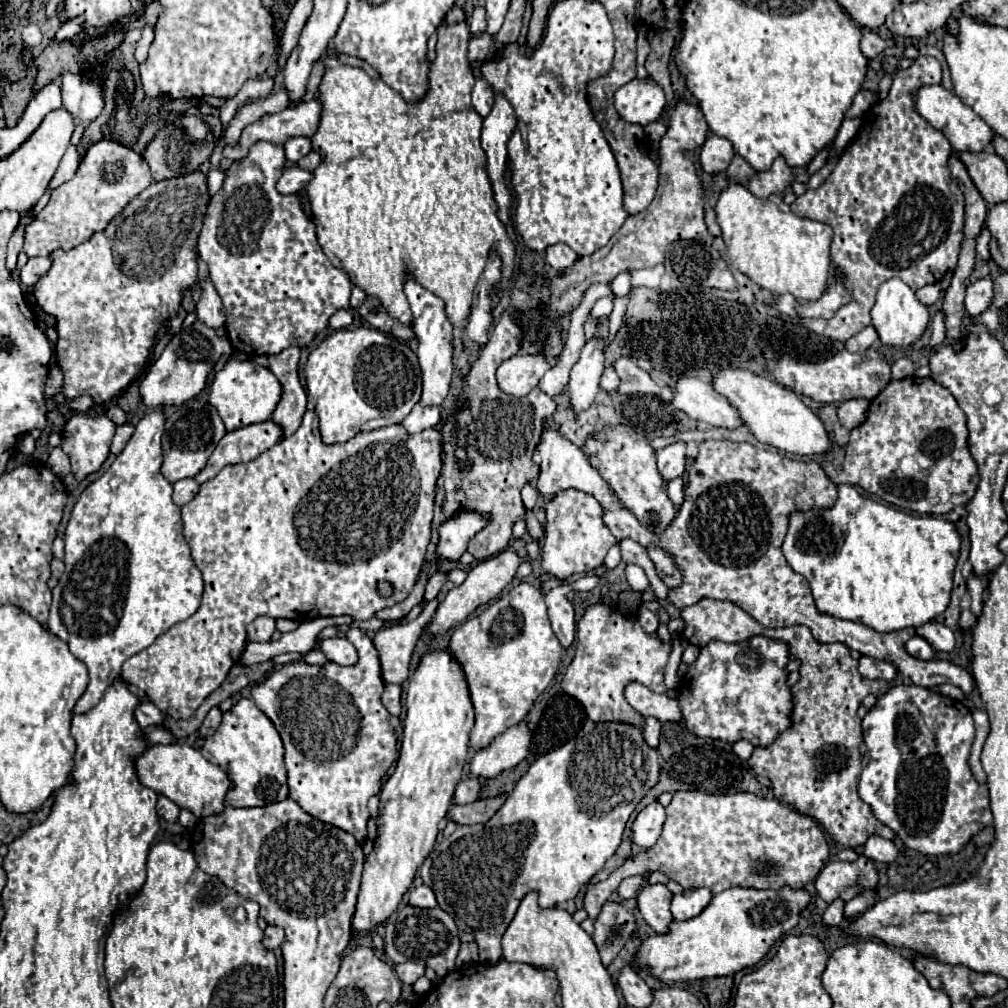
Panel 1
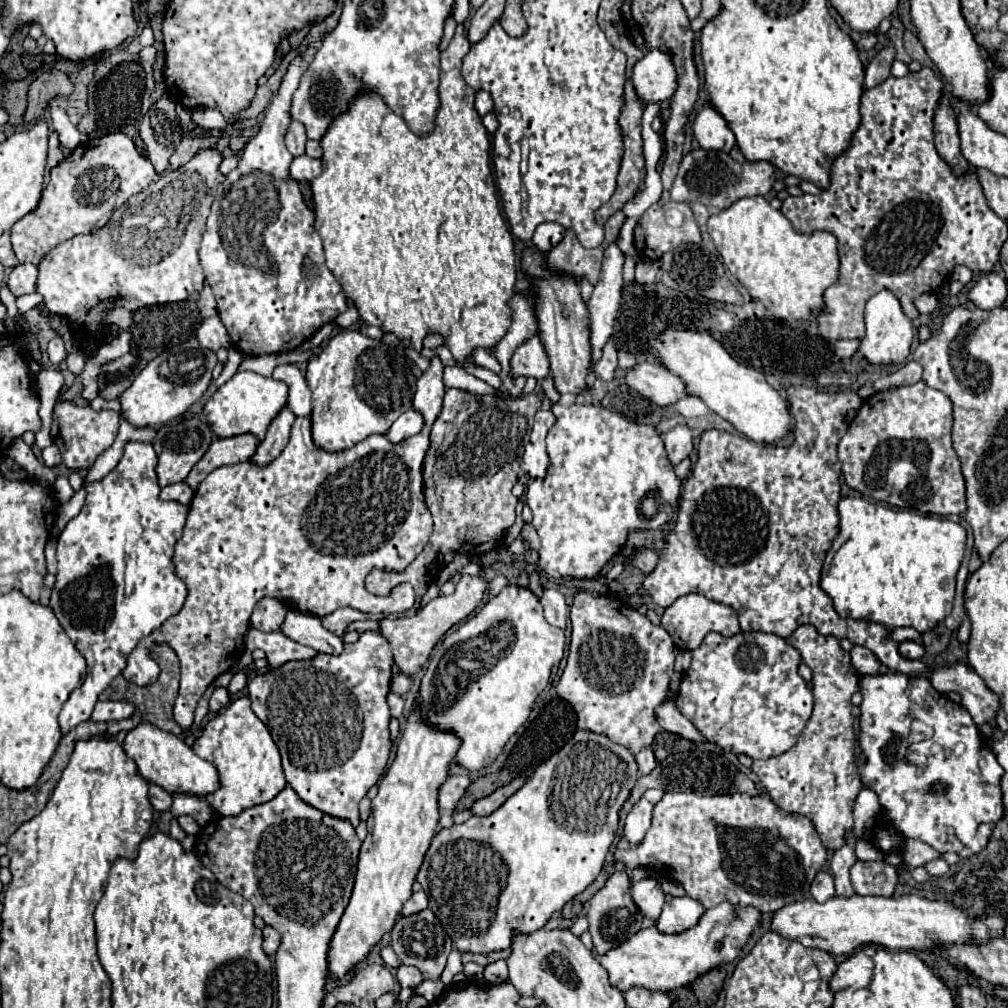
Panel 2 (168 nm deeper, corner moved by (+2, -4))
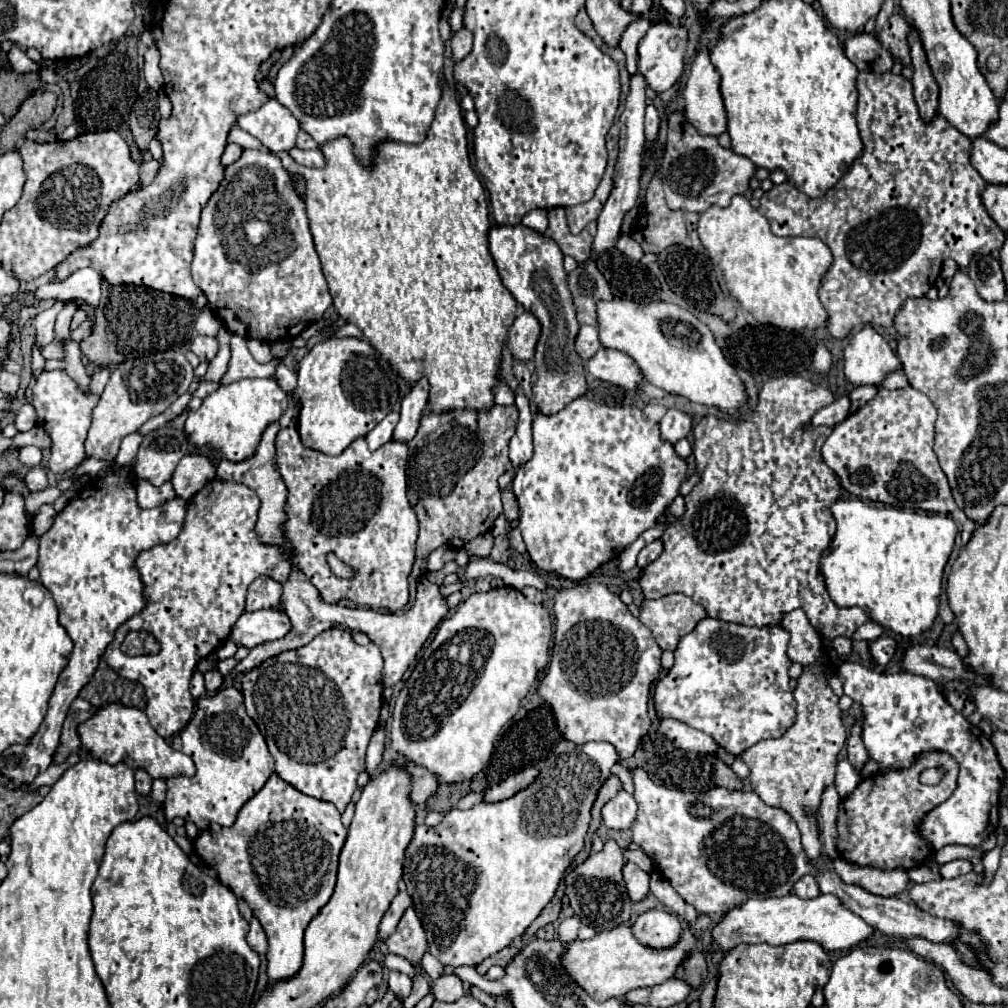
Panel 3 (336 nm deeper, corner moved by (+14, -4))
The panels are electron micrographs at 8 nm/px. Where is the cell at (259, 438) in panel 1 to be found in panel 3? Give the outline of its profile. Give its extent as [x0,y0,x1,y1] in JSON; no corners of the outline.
[172,454,216,500]

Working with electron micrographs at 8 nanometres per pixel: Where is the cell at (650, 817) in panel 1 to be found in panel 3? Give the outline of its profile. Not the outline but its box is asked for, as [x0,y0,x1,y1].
[602,790,636,830]

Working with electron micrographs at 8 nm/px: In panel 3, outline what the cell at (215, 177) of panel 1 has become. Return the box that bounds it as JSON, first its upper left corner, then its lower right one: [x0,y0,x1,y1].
[220,144,242,166]

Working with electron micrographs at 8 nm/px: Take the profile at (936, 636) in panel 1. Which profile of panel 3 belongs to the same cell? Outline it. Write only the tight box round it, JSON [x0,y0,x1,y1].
[854,620,884,642]

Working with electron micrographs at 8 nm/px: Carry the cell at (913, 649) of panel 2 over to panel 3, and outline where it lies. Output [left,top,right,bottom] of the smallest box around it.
[870,636,896,666]

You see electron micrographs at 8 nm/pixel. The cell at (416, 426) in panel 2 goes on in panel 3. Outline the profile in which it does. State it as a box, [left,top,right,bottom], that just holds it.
[366,412,400,450]

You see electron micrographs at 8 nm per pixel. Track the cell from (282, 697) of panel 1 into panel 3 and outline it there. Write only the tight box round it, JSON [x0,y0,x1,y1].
[242,628,382,812]

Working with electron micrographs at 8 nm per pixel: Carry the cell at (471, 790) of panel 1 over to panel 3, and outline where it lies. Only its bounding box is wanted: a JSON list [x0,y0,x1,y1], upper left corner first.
[406,762,440,812]

